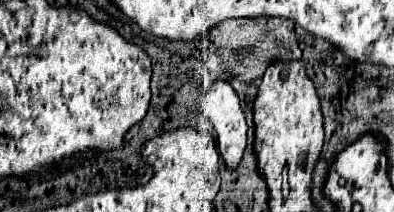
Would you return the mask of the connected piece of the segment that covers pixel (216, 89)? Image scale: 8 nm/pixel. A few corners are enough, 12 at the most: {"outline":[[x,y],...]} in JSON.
{"outline":[[213,82],[201,110],[215,126],[219,154],[235,170],[247,120],[229,82]]}

